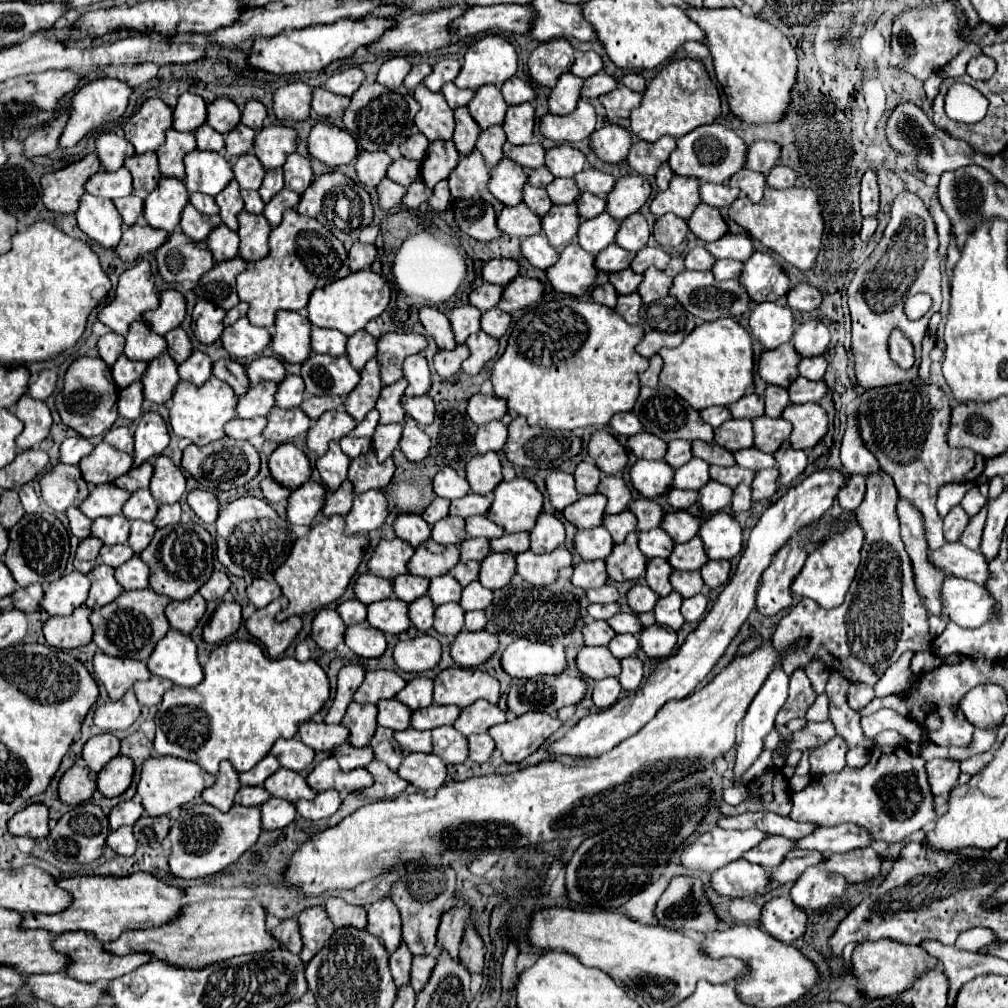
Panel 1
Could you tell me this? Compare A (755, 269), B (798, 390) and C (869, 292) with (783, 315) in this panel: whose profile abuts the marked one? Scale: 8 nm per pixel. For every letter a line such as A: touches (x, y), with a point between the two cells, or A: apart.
A: touches (769, 301)
B: apart
C: apart

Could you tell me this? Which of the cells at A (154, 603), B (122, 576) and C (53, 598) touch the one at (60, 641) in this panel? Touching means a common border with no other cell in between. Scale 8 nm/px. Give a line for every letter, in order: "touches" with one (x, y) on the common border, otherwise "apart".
A: touches (91, 624)
B: apart
C: touches (69, 614)

